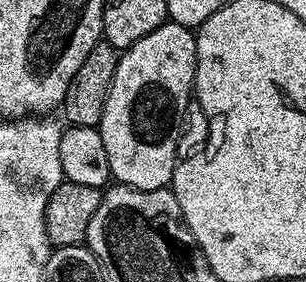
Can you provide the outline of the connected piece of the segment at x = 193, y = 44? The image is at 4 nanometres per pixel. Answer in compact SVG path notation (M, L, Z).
M172 21L159 25L147 37L120 52L115 77L103 109L101 126L103 146L107 149L110 176L120 186L144 191L168 188L173 182L173 170L178 165L177 146L181 143L181 126L185 123L185 110L191 107L193 82L197 72L197 37L190 28Z

